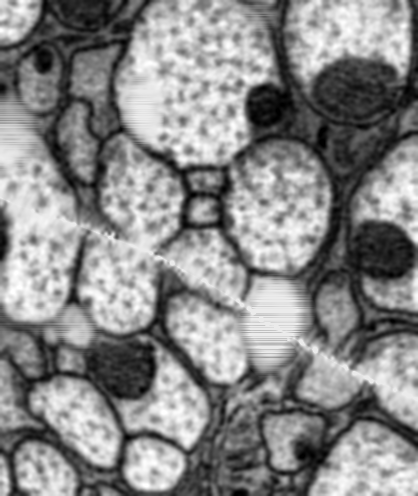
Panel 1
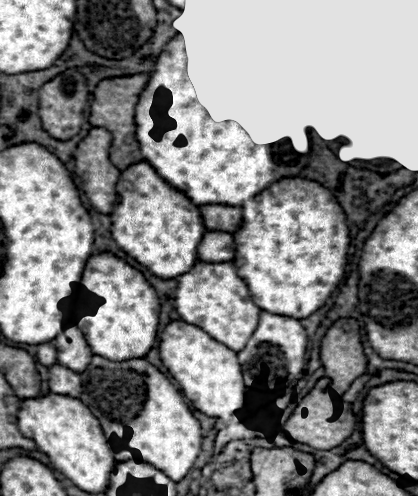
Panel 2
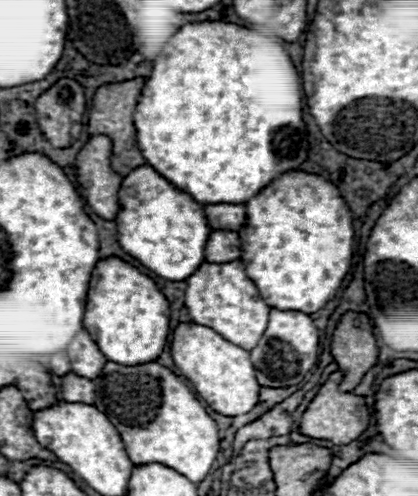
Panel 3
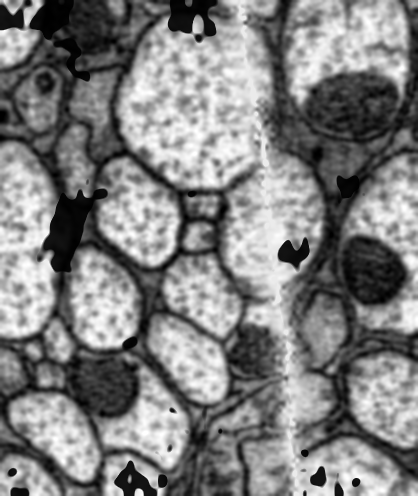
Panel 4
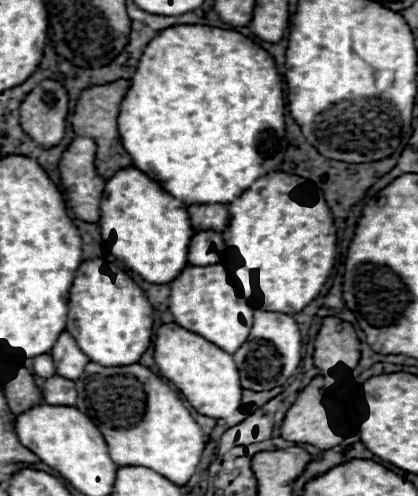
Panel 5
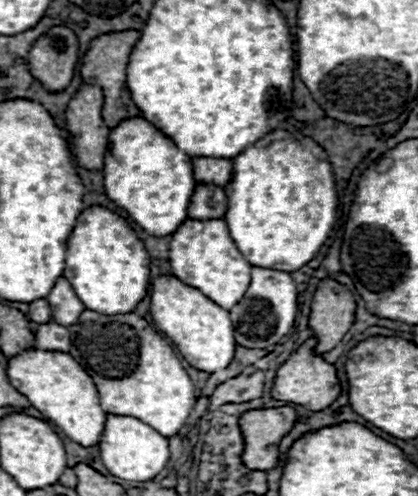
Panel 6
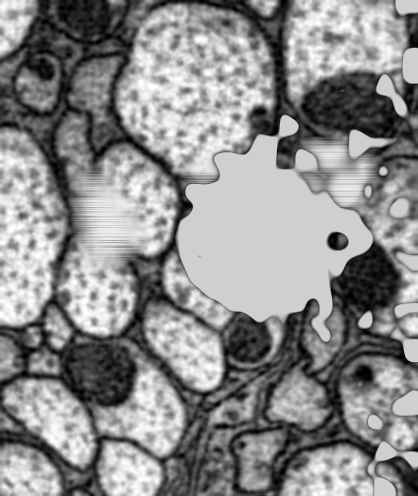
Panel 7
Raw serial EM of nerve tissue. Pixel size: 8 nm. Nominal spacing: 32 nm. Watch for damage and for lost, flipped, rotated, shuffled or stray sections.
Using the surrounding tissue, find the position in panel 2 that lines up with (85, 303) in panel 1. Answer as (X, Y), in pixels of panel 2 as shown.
(83, 327)

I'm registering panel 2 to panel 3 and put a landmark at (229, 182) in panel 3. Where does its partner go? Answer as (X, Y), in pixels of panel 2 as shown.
(227, 182)

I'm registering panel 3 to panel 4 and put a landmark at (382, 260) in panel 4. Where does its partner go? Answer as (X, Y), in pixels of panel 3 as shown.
(408, 279)

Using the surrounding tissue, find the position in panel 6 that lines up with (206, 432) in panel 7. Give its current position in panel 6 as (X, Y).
(211, 409)

